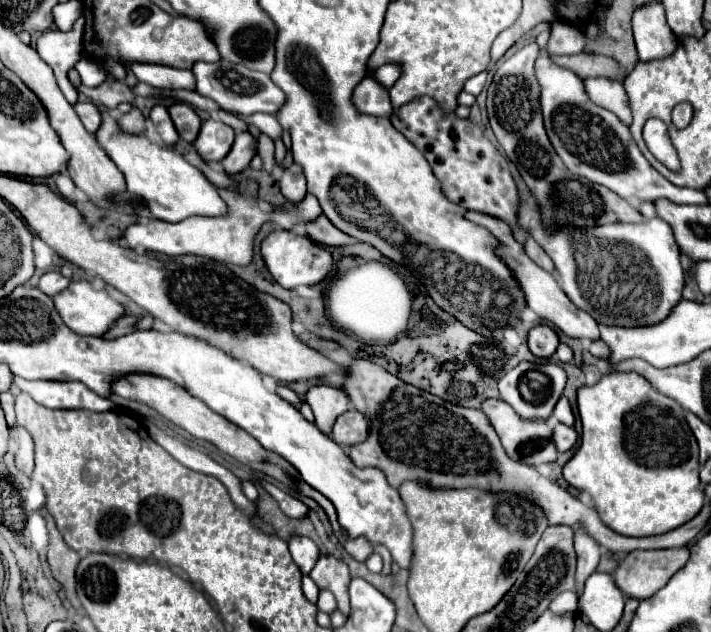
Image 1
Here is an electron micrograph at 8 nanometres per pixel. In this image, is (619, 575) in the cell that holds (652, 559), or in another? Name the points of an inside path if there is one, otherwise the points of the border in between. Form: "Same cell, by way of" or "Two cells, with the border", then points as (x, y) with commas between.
Same cell, by way of (635, 566)

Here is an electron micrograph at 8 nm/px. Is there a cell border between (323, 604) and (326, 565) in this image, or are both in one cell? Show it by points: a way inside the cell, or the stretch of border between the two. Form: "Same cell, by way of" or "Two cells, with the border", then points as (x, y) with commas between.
Two cells, with the border (320, 589), (322, 587), (325, 587), (327, 590), (330, 590), (330, 592), (333, 593), (333, 596), (336, 600), (336, 605), (338, 606), (337, 609)

